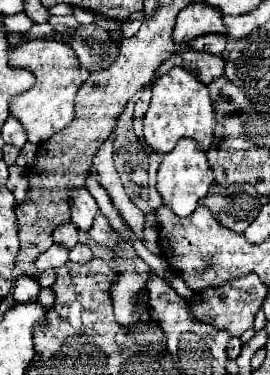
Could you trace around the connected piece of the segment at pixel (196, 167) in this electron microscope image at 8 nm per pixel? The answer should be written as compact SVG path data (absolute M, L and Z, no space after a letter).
M188 138L178 140L176 148L164 154L162 164L158 168L158 192L162 194L164 204L168 204L176 216L180 218L190 216L196 210L198 200L208 194L212 184L214 184L214 172L208 164L206 152L196 144L196 140L188 140Z

